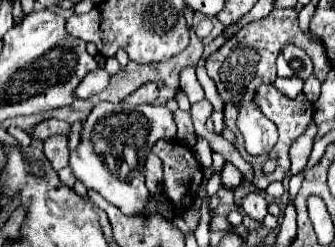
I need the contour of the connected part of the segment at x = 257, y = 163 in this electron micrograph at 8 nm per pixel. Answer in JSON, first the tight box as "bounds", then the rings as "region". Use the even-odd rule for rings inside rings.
{"bounds":[242,84,314,190],"region":[[[264,84],[262,88],[258,88],[258,92],[254,96],[254,104],[264,112],[264,116],[268,116],[278,126],[278,134],[280,134],[278,136],[278,144],[274,146],[274,150],[270,154],[266,154],[266,156],[248,156],[248,152],[242,154],[244,160],[250,162],[252,168],[254,168],[254,186],[260,188],[260,190],[264,190],[270,182],[282,181],[286,174],[288,174],[288,170],[290,170],[290,146],[306,132],[308,124],[312,122],[314,104],[304,94],[298,94],[296,98],[284,96],[282,92],[276,90],[274,84]],[[268,160],[274,160],[276,162],[276,170],[272,174],[264,174],[264,170],[262,170],[264,162],[268,162]]]}

